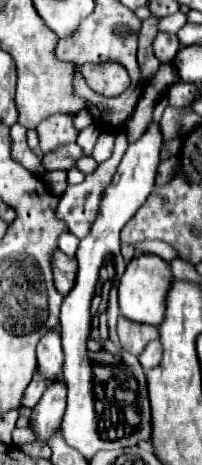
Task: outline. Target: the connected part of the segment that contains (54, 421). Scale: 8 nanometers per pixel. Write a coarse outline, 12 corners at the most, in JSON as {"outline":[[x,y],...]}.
{"outline":[[50,382],[32,410],[38,442],[62,424],[66,384]]}

